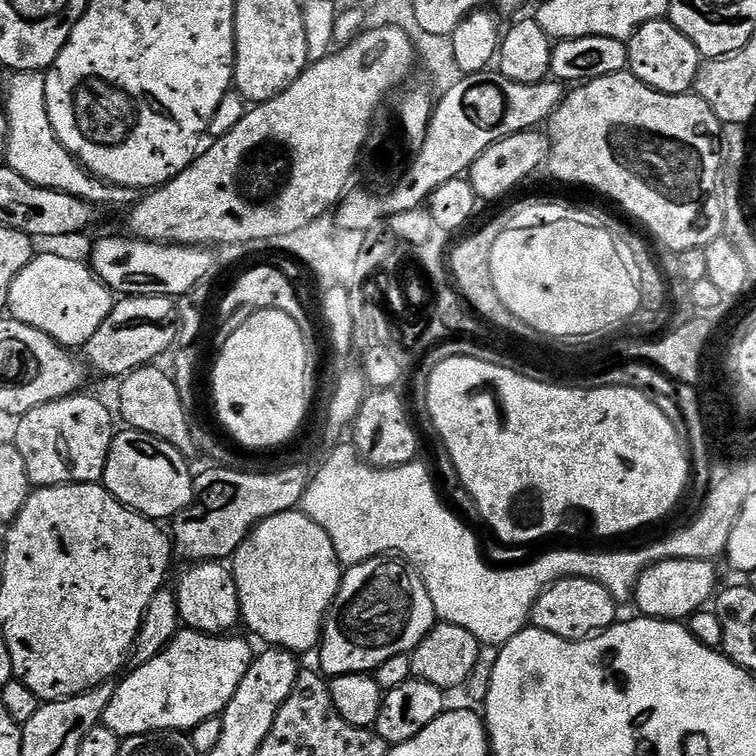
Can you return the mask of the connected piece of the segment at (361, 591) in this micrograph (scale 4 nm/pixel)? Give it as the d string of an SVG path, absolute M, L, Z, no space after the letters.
M375 559L368 560L365 564L353 564L341 575L340 589L336 601L328 611L322 639L318 645L318 653L320 652L318 668L325 677L345 676L355 672L375 673L376 668L382 666L382 662L386 662L389 658L411 654L438 622L434 602L420 575L407 563L384 563L388 562Z

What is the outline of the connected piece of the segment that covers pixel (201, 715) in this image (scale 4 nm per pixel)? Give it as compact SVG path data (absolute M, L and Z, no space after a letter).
M181 630L150 662L133 667L133 672L121 684L115 685L116 693L104 711L103 727L121 738L141 736L147 732L191 730L206 722L211 716L220 716L224 707L234 698L234 690L246 678L246 670L252 665L254 651L237 634L208 636L205 632Z

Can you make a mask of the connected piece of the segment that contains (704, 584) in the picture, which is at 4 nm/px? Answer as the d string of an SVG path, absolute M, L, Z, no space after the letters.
M663 560L652 564L636 583L634 604L643 615L655 620L687 621L717 595L716 567L711 560Z

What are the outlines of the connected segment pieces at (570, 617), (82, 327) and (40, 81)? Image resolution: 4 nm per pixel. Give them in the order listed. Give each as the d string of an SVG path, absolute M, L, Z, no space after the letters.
M568 576L551 584L532 607L530 624L533 628L541 628L550 634L558 634L558 638L567 640L586 640L597 635L617 623L616 608L618 602L606 590L606 586L598 586L598 582L587 580L581 576Z
M56 252L33 255L32 261L14 278L8 291L11 319L34 330L42 330L63 348L83 349L94 338L94 330L106 322L112 312L114 293L96 276L87 263L59 256Z
M12 72L9 77L8 97L4 100L3 108L8 117L7 167L22 174L22 178L31 184L65 192L97 206L113 204L116 208L128 210L140 203L142 196L137 189L104 183L85 171L80 161L64 149L50 126L44 93L44 72Z

